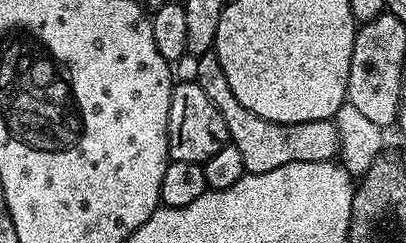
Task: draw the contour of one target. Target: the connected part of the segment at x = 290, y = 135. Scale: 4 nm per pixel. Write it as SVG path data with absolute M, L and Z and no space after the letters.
M215 51L199 57L195 63L194 79L202 86L202 90L206 90L210 102L218 106L218 114L222 114L222 122L226 122L229 141L234 146L238 146L238 151L242 154L245 173L266 174L290 162L322 162L337 159L340 151L339 132L332 120L315 120L301 124L270 122L254 114L254 110L246 110L246 106L242 106L242 102L234 98L234 90L230 90L230 82L226 82L222 62L218 62Z

